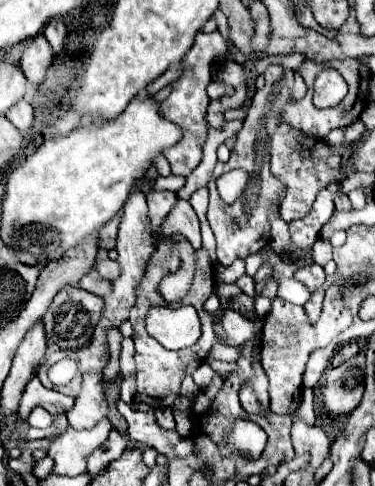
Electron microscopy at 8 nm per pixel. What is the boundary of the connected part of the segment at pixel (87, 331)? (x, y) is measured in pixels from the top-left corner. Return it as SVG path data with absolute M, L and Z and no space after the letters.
M64 287L44 315L44 329L50 333L50 339L60 349L80 349L92 337L92 331L100 321L102 309L104 309L104 301L98 295L78 287Z

